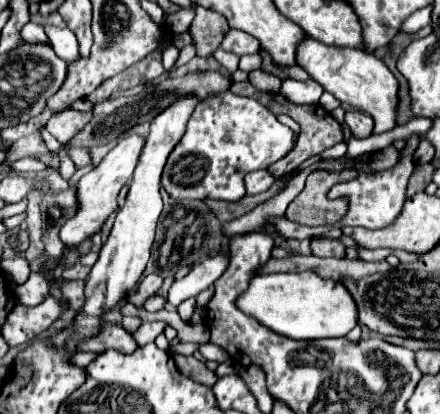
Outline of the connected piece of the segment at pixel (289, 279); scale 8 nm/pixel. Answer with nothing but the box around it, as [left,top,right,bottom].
[238,272,358,340]

